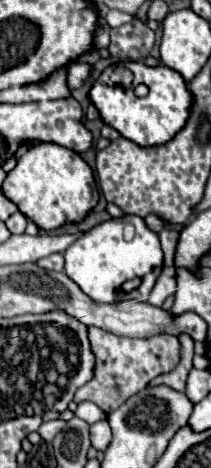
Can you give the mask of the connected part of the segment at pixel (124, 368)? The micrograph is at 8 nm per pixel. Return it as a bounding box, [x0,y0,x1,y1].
[74,326,180,412]

